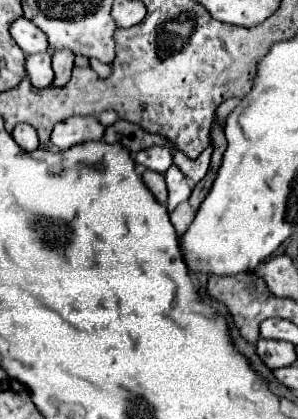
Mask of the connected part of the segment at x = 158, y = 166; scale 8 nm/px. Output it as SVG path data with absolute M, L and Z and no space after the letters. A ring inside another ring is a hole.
M153 146L153 148L145 148L145 150L139 150L135 154L135 162L145 166L147 170L153 170L153 172L165 172L171 164L173 164L173 156L171 156L171 150L169 148L163 148L163 146Z

